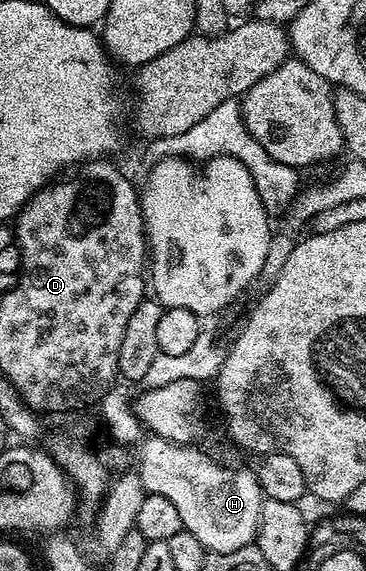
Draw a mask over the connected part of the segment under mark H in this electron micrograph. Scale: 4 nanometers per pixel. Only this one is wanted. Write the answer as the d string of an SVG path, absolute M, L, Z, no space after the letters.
M157 437L143 438L136 464L142 484L149 494L168 497L176 505L183 528L193 533L207 552L232 553L251 546L258 537L264 498L257 474L242 467L225 467L200 448Z

